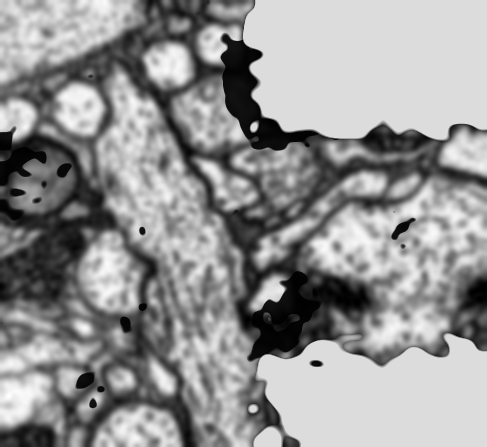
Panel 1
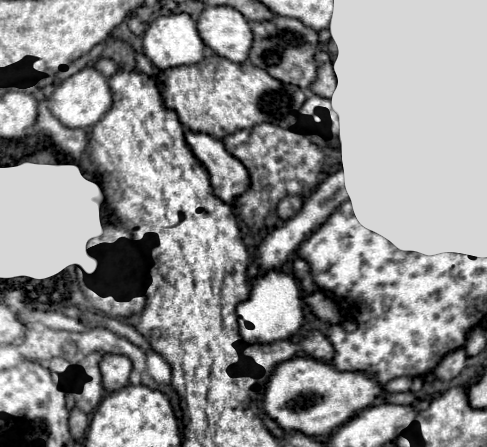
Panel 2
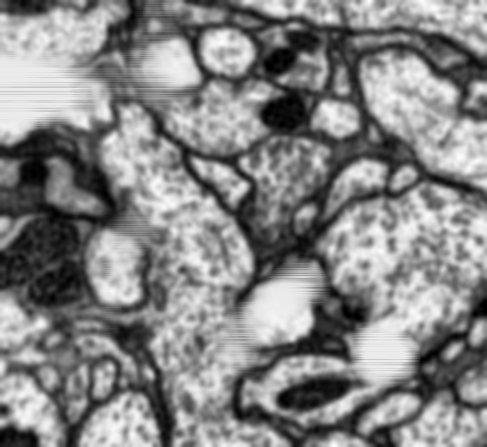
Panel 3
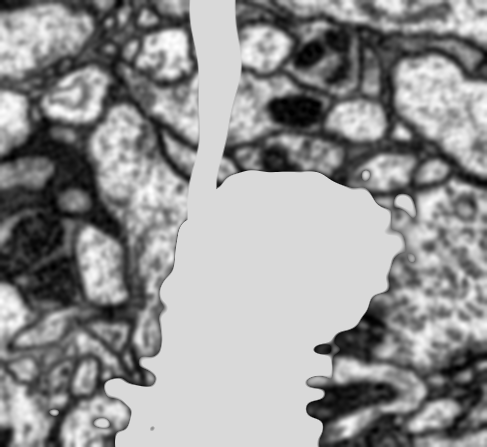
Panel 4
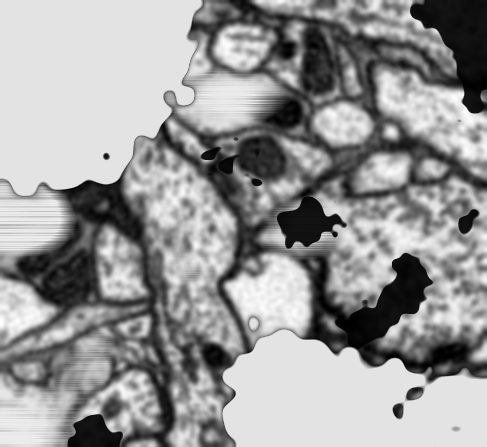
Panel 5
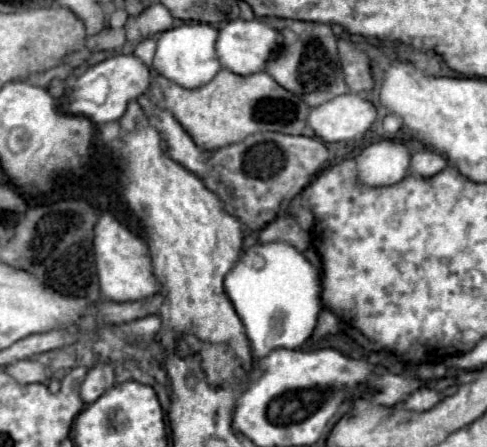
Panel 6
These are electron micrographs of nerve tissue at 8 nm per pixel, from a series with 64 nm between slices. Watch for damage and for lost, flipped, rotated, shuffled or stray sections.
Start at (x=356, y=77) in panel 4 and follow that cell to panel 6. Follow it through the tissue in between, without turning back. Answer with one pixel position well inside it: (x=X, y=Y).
(x=308, y=65)

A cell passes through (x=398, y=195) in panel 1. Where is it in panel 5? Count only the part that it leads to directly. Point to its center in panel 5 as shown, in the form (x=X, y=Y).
(x=434, y=167)

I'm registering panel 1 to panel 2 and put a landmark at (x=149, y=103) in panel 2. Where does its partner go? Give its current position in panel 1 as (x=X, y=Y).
(x=150, y=124)

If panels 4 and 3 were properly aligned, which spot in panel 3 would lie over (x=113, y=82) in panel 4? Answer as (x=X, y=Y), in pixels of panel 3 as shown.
(x=124, y=90)

